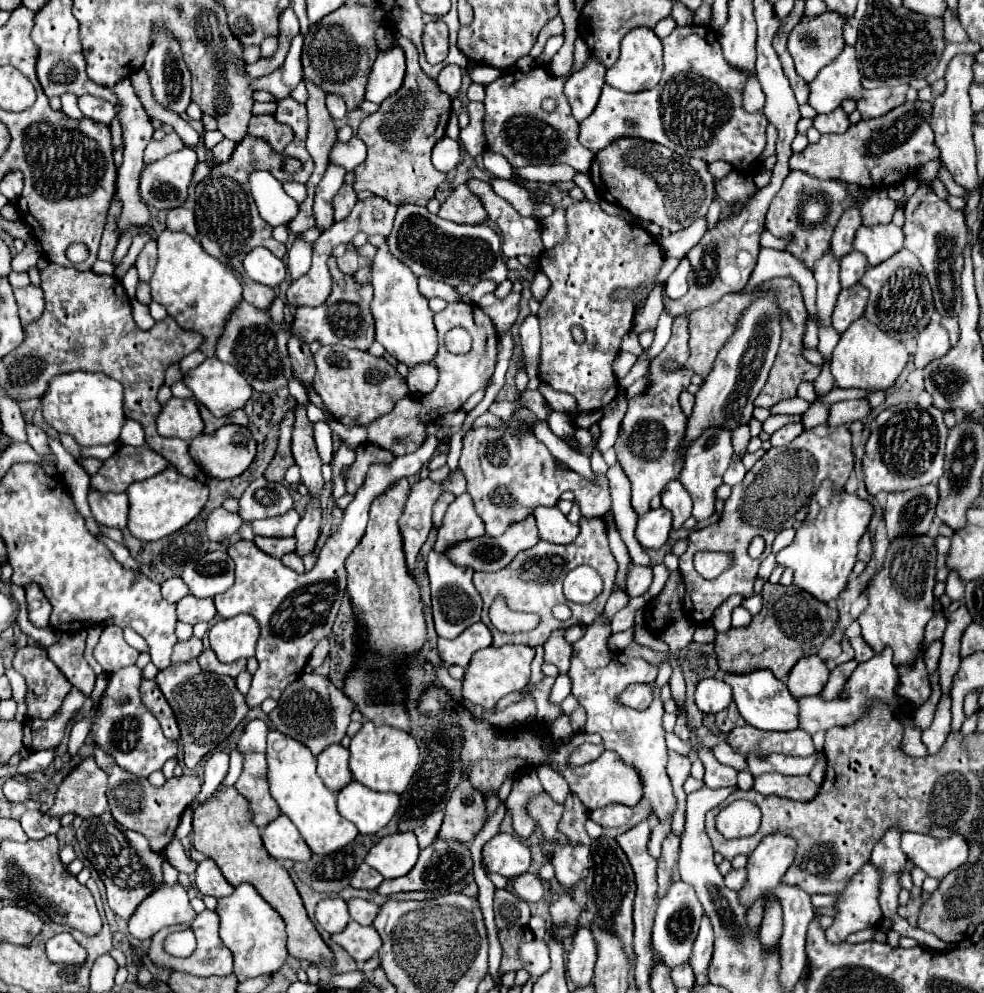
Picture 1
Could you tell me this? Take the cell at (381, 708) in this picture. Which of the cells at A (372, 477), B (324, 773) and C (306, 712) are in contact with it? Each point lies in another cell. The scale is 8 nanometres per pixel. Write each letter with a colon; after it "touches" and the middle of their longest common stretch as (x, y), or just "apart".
A: touches (365, 531)
B: apart
C: touches (349, 698)

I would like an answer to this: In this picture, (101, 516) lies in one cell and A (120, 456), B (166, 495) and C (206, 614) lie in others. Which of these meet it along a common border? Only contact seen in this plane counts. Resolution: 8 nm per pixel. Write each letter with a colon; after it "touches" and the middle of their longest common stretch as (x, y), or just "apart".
A: touches (106, 491)
B: touches (127, 509)
C: apart

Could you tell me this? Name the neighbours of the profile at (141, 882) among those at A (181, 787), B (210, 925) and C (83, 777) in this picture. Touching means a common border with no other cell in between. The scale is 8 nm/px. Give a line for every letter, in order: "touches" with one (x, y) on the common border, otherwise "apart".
A: touches (134, 831)
B: apart
C: touches (94, 815)

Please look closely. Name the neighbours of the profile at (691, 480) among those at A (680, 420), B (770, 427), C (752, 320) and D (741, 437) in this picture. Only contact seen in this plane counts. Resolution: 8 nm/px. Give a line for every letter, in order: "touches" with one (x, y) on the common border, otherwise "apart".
A: touches (681, 467)
B: apart
C: touches (705, 430)
D: touches (732, 443)

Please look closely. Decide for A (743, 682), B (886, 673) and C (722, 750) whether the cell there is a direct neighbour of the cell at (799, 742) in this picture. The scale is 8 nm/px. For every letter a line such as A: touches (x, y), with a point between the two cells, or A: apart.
A: touches (769, 730)
B: touches (805, 731)
C: touches (736, 751)

